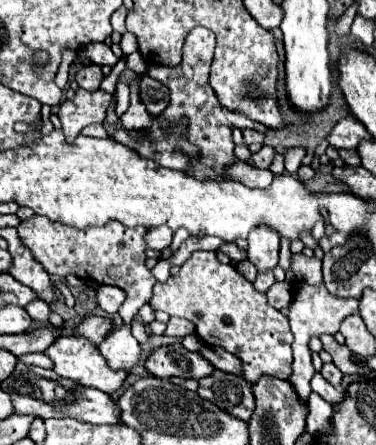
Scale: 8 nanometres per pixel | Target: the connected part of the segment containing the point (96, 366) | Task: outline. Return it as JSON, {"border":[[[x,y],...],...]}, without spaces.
{"border":[[[58,337],[46,351],[46,357],[50,357],[50,361],[54,363],[54,373],[58,377],[70,379],[74,383],[80,383],[82,387],[94,387],[100,389],[104,393],[114,393],[118,387],[122,387],[124,379],[126,379],[126,371],[112,371],[104,357],[100,355],[98,347],[92,347],[92,343],[88,343],[86,339],[76,339],[76,337]]]}

